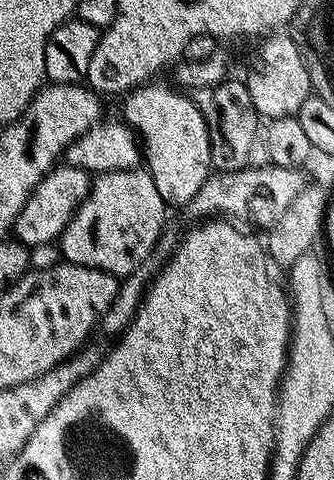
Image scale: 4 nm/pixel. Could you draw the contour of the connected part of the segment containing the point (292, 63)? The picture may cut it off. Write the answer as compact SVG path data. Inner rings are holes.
M271 34L260 44L263 45L251 64L251 73L245 76L247 89L253 98L253 106L259 111L260 117L267 120L298 114L301 102L305 102L307 97L312 95L312 90L309 70L301 58L301 50L297 50L297 42L293 42L290 34Z

